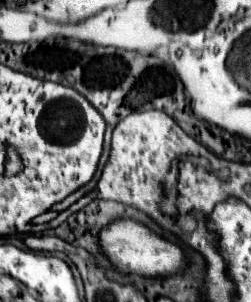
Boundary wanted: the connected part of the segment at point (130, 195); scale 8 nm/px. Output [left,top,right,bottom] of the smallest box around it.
[31,109,224,234]

